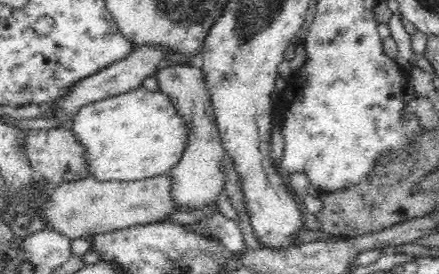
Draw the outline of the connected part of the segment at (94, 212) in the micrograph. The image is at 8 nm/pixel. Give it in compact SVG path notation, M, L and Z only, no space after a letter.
M170 173L131 182L101 182L89 176L81 180L56 183L47 204L43 206L43 212L37 215L47 220L52 231L67 236L71 241L131 226L163 222L166 216L177 211L171 185Z

